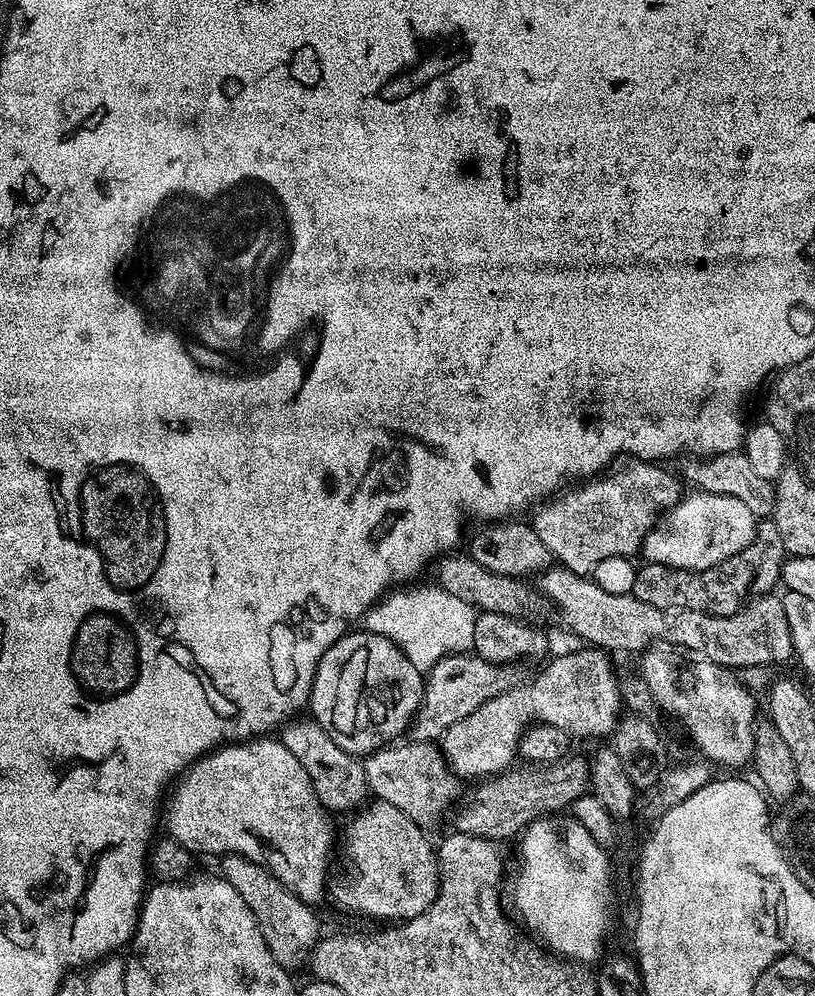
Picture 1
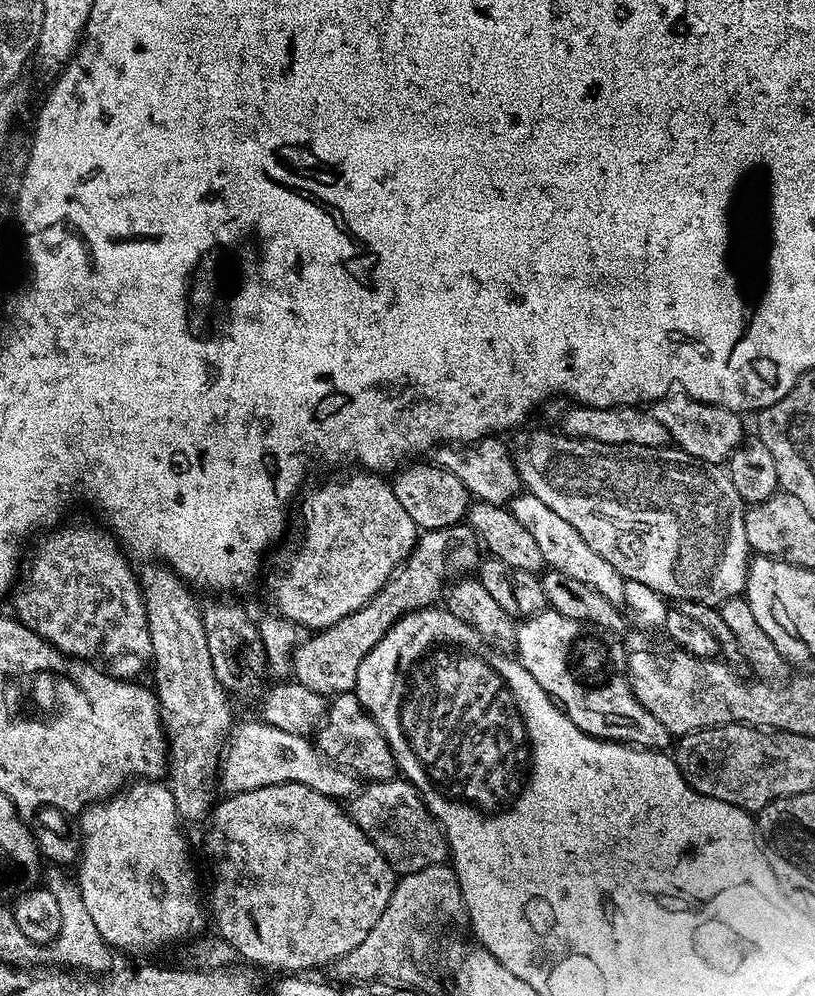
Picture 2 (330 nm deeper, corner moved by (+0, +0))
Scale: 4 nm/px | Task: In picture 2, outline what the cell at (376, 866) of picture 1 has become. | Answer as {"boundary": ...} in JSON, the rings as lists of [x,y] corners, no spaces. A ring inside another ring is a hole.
{"boundary":[[[271,784],[262,786],[258,790],[246,790],[245,792],[233,792],[223,797],[225,800],[215,805],[207,821],[208,833],[204,836],[204,852],[208,855],[208,864],[212,867],[212,908],[210,904],[210,916],[216,919],[215,931],[219,939],[225,940],[232,947],[233,953],[244,960],[250,960],[256,964],[262,964],[268,968],[278,968],[280,972],[288,974],[300,974],[305,970],[312,970],[315,964],[329,965],[339,956],[345,956],[382,918],[382,914],[388,905],[388,899],[392,897],[394,887],[394,873],[388,867],[386,858],[362,834],[362,830],[354,823],[351,815],[339,808],[337,801],[326,794],[318,794],[318,790],[310,790],[310,786],[301,784]]]}

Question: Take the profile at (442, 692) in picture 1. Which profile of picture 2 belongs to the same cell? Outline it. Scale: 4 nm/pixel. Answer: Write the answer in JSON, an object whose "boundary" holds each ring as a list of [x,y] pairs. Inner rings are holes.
{"boundary":[[[355,691],[340,692],[331,697],[324,713],[324,719],[318,725],[314,743],[320,749],[324,759],[363,778],[365,781],[397,779],[396,759],[390,750],[382,730],[374,718],[365,712],[356,697]]]}

